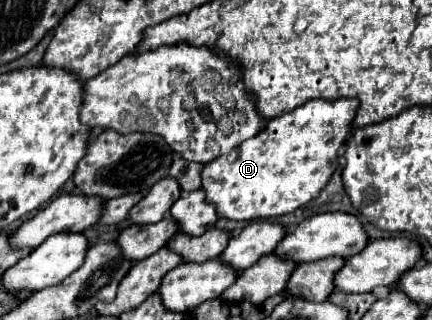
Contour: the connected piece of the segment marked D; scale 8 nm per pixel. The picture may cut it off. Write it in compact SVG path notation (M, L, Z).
M343 98L343 102L307 102L307 106L299 106L299 110L293 110L291 114L273 118L271 122L267 122L267 128L261 134L249 138L247 142L231 150L231 154L223 154L205 164L201 174L201 188L205 190L207 200L215 202L219 216L231 220L257 220L289 214L309 200L317 198L337 168L339 148L347 142L353 130L351 118L355 118L357 108L359 102L355 102L355 98Z

